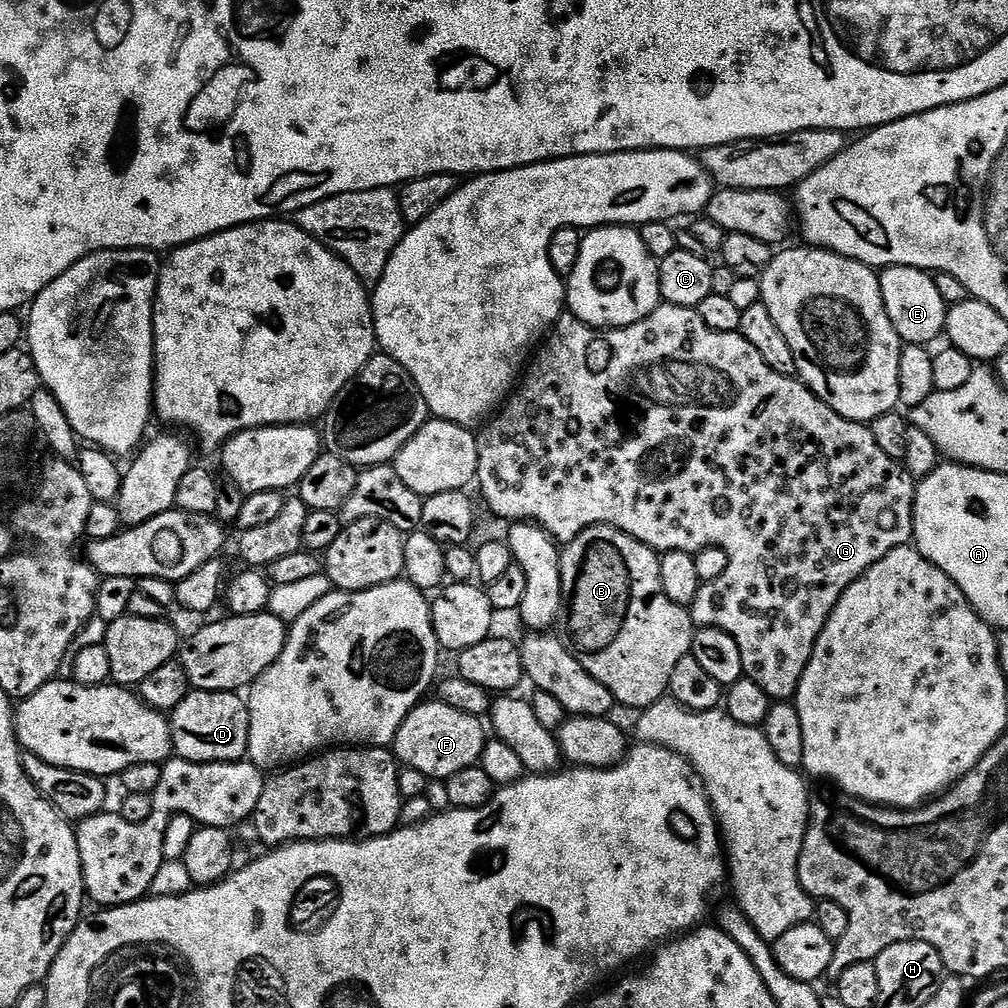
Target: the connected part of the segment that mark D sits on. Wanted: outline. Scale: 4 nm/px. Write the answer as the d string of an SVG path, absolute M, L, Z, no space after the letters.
M189 691L186 698L170 713L172 747L181 760L199 764L221 764L243 760L250 742L248 701L235 692Z

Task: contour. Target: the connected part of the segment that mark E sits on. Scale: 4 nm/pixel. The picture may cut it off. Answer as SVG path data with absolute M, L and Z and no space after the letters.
M894 266L885 268L879 273L880 285L882 286L882 302L886 306L886 314L894 326L894 330L900 336L905 345L919 344L921 346L931 345L931 340L941 339L945 331L944 323L948 317L949 305L942 300L933 277L922 268L911 268L910 266Z

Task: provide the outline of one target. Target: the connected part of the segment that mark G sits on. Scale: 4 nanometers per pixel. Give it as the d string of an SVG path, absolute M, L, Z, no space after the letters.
M661 303L642 322L611 330L591 328L571 314L558 317L555 328L531 357L514 391L480 430L476 436L478 470L475 483L480 484L481 498L500 520L537 524L561 545L568 544L596 524L605 524L630 534L630 538L650 546L657 554L674 550L695 554L703 548L726 550L726 574L713 584L700 585L690 606L692 622L696 628L726 630L726 634L738 642L738 650L742 650L745 677L758 682L758 686L762 686L762 690L776 702L788 702L795 697L816 640L838 598L842 598L844 591L867 568L890 554L890 550L905 547L912 540L912 499L916 497L916 484L903 463L892 460L878 447L878 442L874 442L871 427L842 418L796 376L783 376L778 370L770 370L762 354L758 354L756 347L750 346L739 332L722 334L710 330L695 308Z

